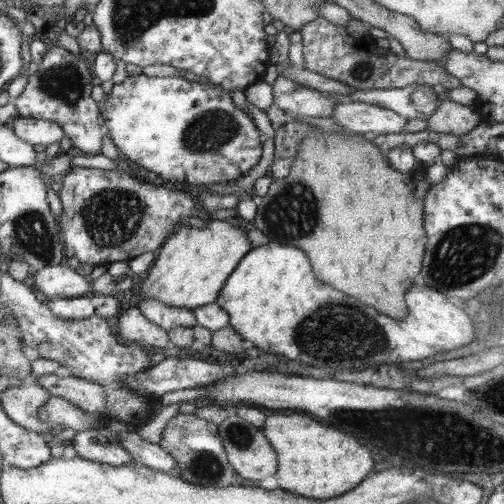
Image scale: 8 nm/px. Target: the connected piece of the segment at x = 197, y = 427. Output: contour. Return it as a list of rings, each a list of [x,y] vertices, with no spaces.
[[[178,413],[172,417],[162,434],[159,445],[181,468],[181,480],[196,486],[239,486],[245,481],[227,460],[226,447],[219,436],[219,426],[195,414]]]

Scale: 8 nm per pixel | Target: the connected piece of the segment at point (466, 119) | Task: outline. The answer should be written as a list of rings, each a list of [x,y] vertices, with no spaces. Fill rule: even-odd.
[[[443,97],[437,109],[427,118],[427,130],[462,136],[480,122],[475,106],[462,106]]]

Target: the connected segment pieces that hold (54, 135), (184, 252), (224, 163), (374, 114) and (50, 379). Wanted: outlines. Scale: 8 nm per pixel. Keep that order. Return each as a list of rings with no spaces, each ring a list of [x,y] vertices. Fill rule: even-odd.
[[[16,117],[13,124],[14,130],[24,142],[38,146],[50,146],[60,142],[65,135],[62,127],[57,122],[51,120]]]
[[[211,218],[204,229],[189,225],[180,227],[168,237],[148,276],[140,284],[142,298],[155,298],[166,306],[196,309],[214,303],[219,298],[227,278],[238,268],[239,262],[252,250],[247,234],[234,228],[226,220]]]
[[[144,73],[128,75],[124,82],[112,86],[100,114],[103,114],[110,138],[126,156],[126,165],[146,168],[157,174],[157,181],[166,184],[184,182],[188,188],[195,190],[217,182],[234,181],[252,170],[252,164],[258,164],[262,156],[262,132],[254,126],[254,120],[234,106],[228,92],[210,83],[190,82],[182,76],[150,78]]]
[[[348,100],[334,105],[331,118],[338,126],[352,133],[359,132],[371,136],[401,133],[408,122],[403,115],[388,108]]]
[[[50,373],[36,379],[51,396],[59,396],[72,401],[87,413],[107,414],[107,392],[103,386],[72,375],[60,377]]]

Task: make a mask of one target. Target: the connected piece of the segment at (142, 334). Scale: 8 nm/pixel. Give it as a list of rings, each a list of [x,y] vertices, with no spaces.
[[[138,307],[122,310],[119,313],[117,325],[120,338],[129,342],[154,348],[172,346],[167,331],[152,324]]]

